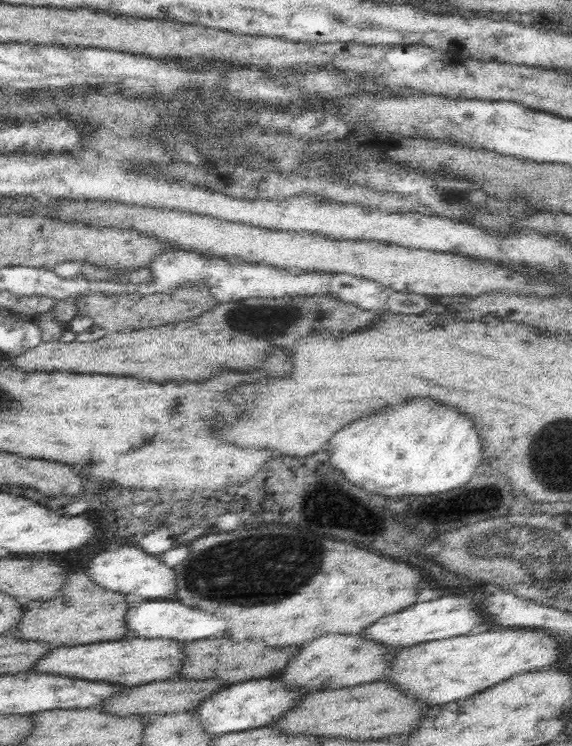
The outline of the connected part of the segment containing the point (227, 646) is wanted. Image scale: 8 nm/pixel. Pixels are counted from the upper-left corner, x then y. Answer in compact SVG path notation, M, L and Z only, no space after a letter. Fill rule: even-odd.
M216 638L216 640L200 640L200 642L188 642L182 648L184 660L176 676L172 678L184 678L186 680L222 680L224 685L232 685L234 682L242 680L268 679L274 676L283 666L286 666L291 656L298 652L297 648L284 648L284 650L274 650L266 648L264 644L250 644L248 648L240 644L232 644L228 638Z

